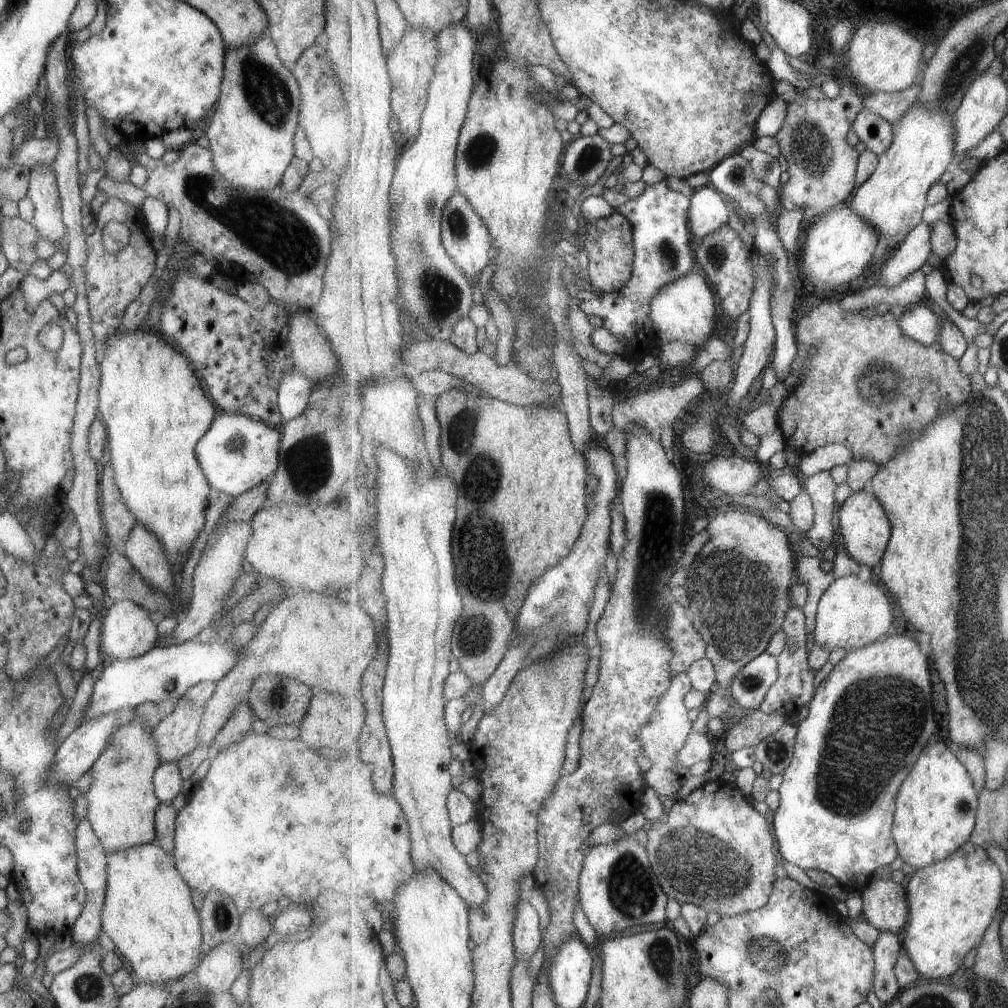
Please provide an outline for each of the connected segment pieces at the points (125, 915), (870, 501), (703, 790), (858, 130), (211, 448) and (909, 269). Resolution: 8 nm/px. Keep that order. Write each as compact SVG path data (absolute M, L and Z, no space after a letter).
M155 839L154 842L148 842L148 844L140 844L140 846L132 846L128 850L118 850L118 852L105 852L106 853L106 898L104 900L104 908L101 914L101 922L103 931L112 938L115 944L115 950L122 954L128 964L130 964L133 974L138 978L139 982L164 982L167 983L170 980L179 980L188 972L194 970L194 964L196 964L196 958L200 956L200 953L205 950L201 931L201 920L196 906L192 901L192 890L188 883L182 878L180 872L175 865L175 858L173 854L166 854L166 850L161 846L158 846L158 842Z
M871 488L855 492L847 498L841 509L840 525L845 546L858 562L867 564L871 568L883 564L883 558L892 540L893 526L884 504Z
M722 778L707 782L685 799L676 801L667 822L655 824L648 832L648 850L654 870L659 875L670 898L682 904L690 902L716 911L722 917L740 916L764 908L770 902L778 876L781 855L778 840L772 834L772 824L762 812L754 807L750 796L735 783L724 782Z
M868 108L860 112L852 129L859 141L863 142L867 149L876 152L878 156L884 156L896 140L894 125Z
M219 411L195 446L196 458L212 489L237 497L262 484L276 472L280 460L280 440L281 433L273 425L245 414Z
M922 222L895 249L894 256L881 268L880 284L882 286L896 286L908 278L910 274L920 270L928 262L930 254L935 252L933 238L933 224Z

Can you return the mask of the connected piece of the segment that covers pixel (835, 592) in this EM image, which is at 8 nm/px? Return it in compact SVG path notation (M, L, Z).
M856 575L836 579L820 601L815 642L822 644L824 648L830 648L830 652L842 648L851 652L884 638L896 622L894 612L897 603L888 589L886 585L880 586L872 579L864 582Z

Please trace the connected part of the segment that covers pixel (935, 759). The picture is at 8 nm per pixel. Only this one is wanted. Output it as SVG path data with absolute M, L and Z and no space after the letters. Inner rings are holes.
M944 742L930 744L920 756L916 770L908 776L908 782L898 798L894 838L904 862L920 870L958 852L975 833L980 799L976 780L960 760L956 747Z

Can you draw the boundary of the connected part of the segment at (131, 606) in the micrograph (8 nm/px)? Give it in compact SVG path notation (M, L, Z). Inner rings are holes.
M134 601L107 603L106 616L101 624L100 652L104 662L138 658L157 646L157 619Z

